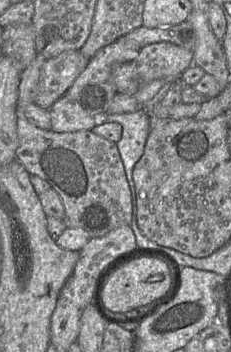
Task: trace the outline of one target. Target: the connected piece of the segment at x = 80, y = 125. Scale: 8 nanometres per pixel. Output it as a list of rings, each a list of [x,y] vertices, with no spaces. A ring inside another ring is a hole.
[[[65,96],[60,97],[49,109],[51,130],[55,132],[75,132],[91,130],[95,126],[94,116]]]

